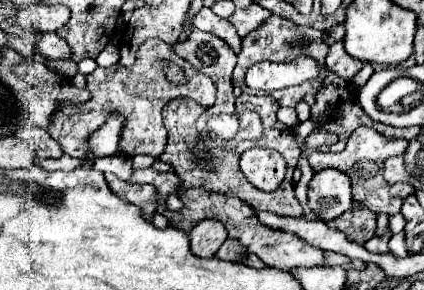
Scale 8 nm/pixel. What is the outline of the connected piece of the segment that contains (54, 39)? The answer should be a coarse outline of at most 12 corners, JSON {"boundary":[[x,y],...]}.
{"boundary":[[41,33],[33,45],[43,57],[69,59],[67,43]]}

